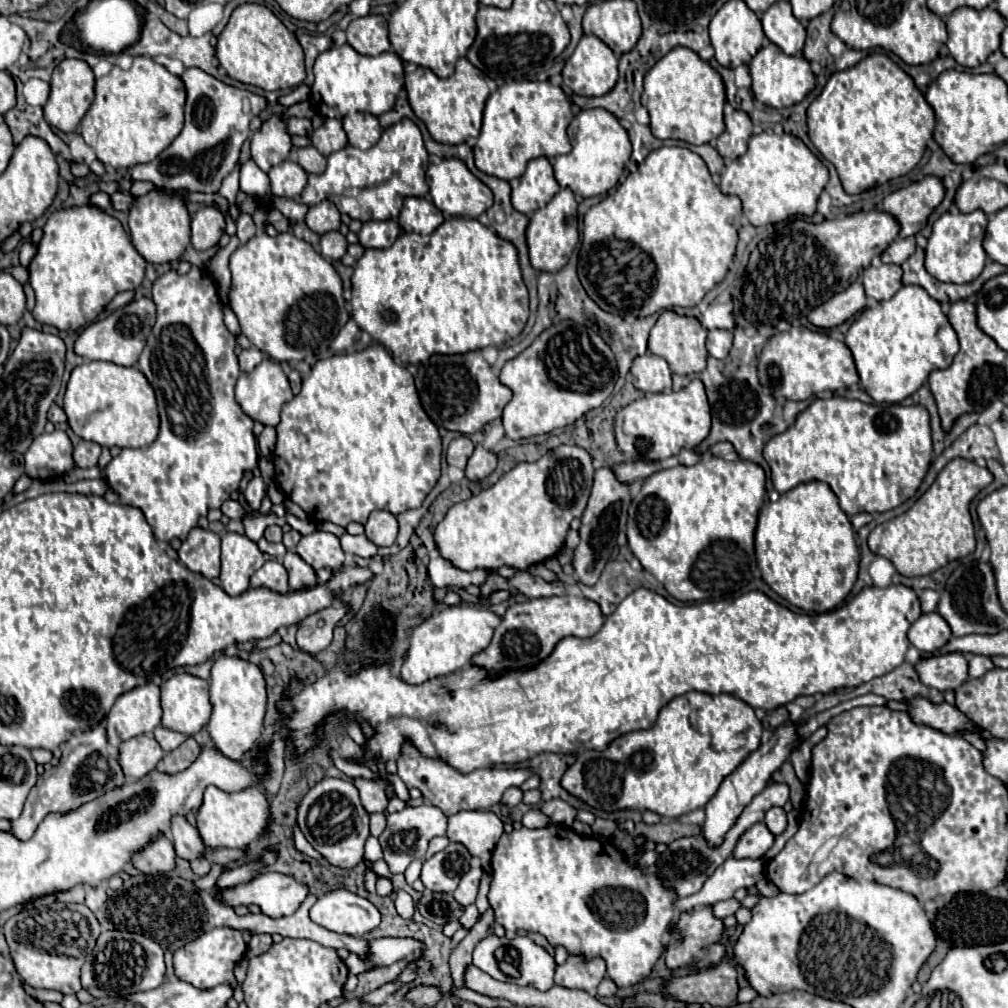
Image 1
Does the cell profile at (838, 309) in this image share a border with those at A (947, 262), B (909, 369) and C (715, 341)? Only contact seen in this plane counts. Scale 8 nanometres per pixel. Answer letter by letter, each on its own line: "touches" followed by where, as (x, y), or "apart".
A: apart
B: touches (860, 311)
C: apart

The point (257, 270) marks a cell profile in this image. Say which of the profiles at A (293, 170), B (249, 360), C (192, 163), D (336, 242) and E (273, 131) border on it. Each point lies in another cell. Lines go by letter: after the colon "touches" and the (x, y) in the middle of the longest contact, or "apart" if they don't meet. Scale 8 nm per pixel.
A: apart
B: touches (259, 349)
C: apart
D: touches (324, 256)
E: apart

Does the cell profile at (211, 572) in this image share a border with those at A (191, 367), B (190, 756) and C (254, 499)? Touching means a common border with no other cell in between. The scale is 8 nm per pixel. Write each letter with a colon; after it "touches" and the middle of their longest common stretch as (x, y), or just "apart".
A: touches (189, 532)
B: apart
C: apart

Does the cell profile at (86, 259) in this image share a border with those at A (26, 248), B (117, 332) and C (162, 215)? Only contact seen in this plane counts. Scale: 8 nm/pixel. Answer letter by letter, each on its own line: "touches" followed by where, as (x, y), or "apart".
A: touches (31, 259)
B: touches (91, 322)
C: touches (137, 250)

